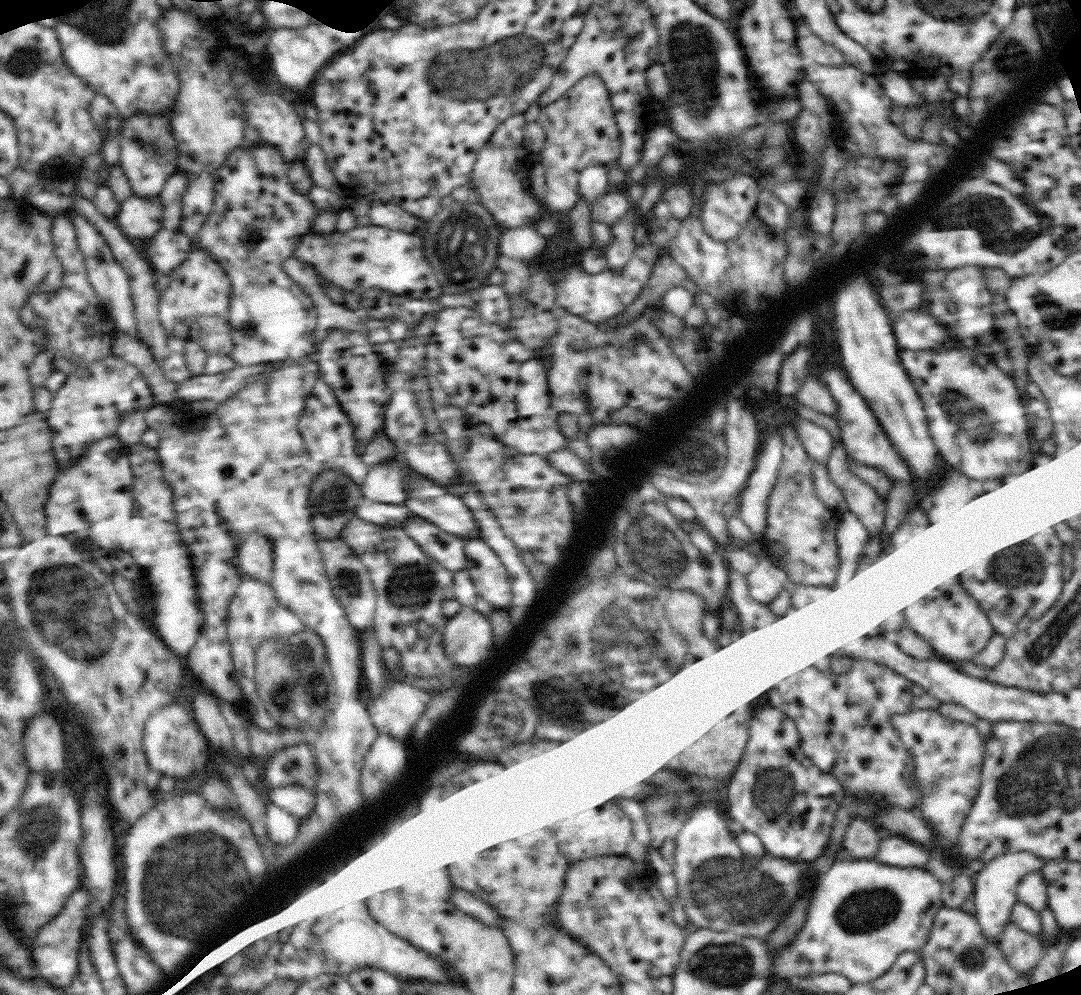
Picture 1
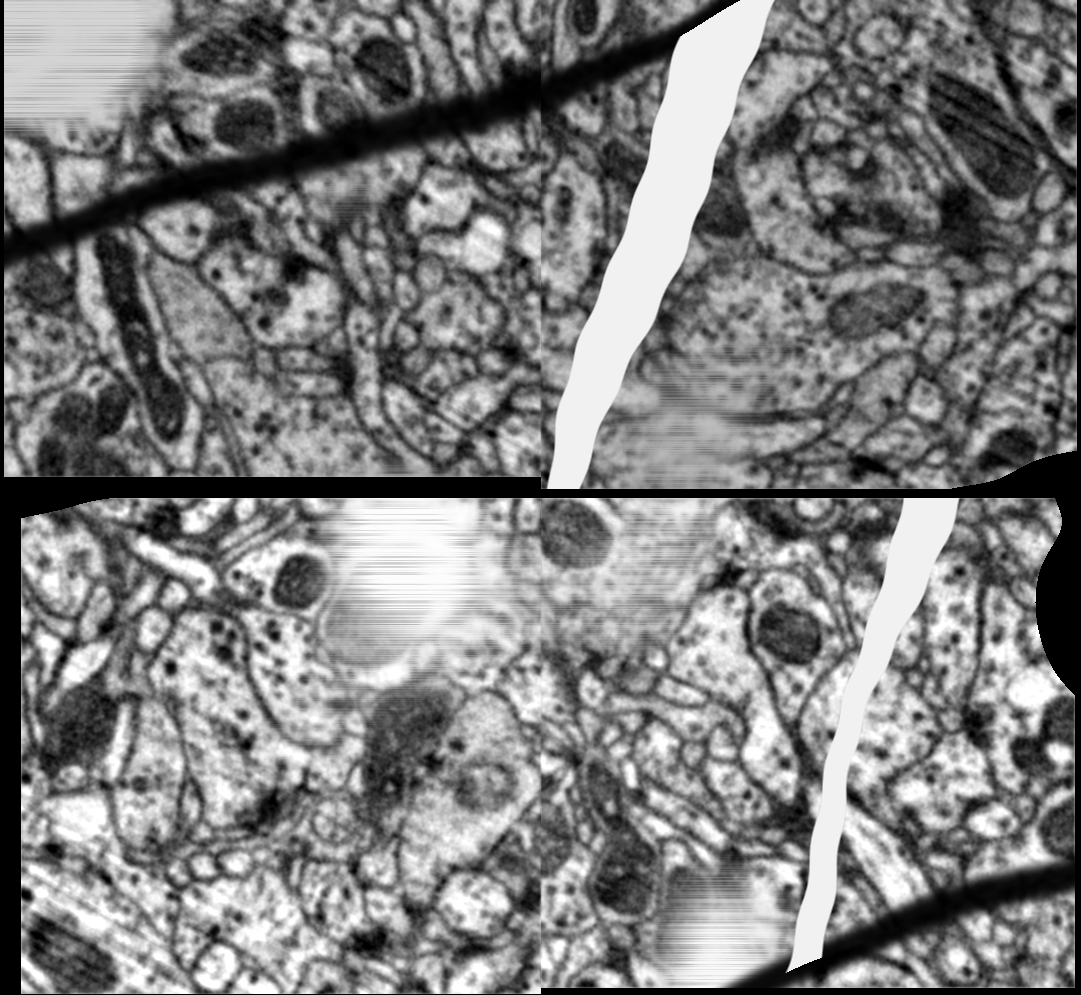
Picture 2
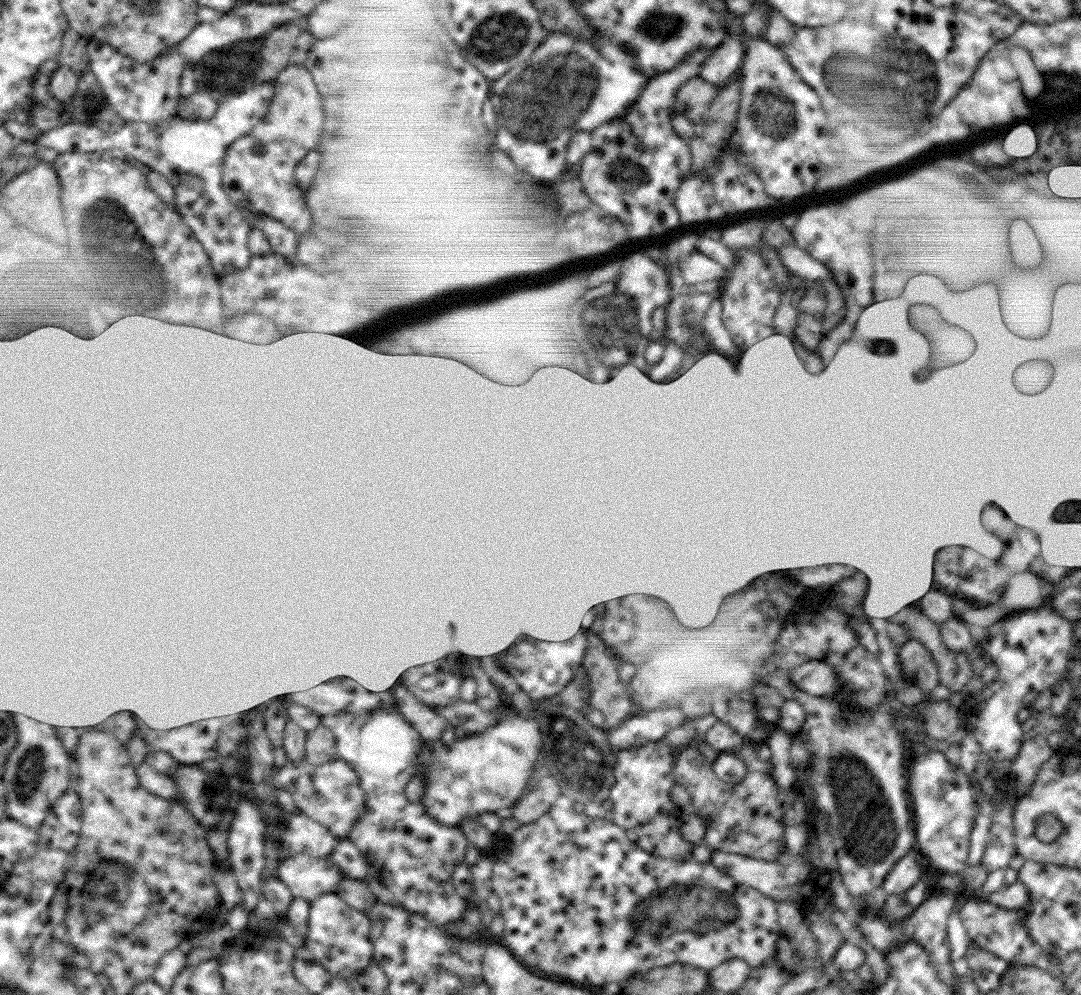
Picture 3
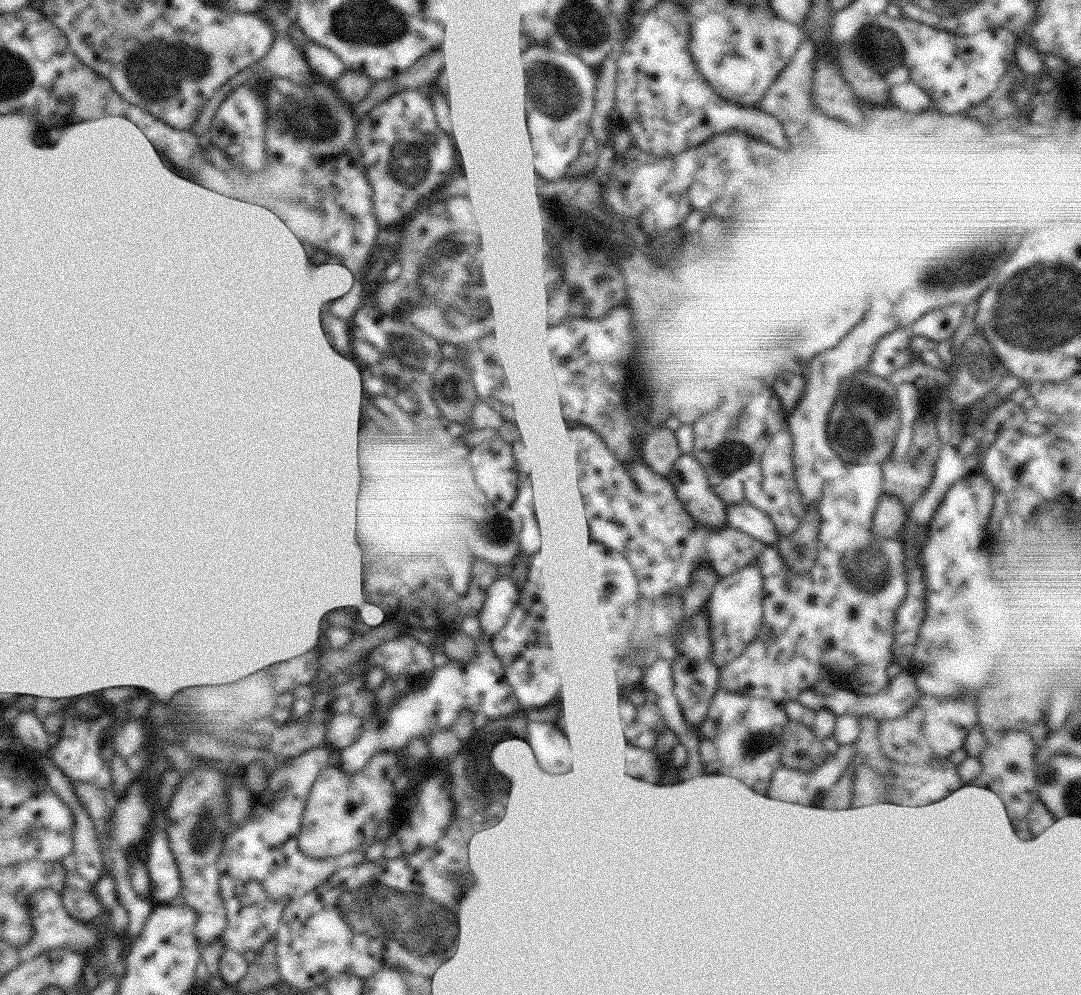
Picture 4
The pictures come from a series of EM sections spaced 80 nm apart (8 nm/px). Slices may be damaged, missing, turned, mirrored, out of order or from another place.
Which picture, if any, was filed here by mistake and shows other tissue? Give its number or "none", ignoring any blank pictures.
none

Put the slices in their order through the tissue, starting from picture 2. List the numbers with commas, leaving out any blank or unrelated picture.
2, 3, 1, 4

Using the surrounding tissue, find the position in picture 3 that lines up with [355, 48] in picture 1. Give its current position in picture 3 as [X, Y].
[562, 980]

